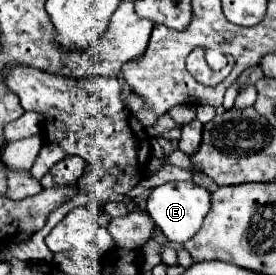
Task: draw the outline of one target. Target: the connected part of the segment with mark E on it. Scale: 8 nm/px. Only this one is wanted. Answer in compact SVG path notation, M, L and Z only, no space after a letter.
M192 181L164 183L160 187L154 187L148 197L150 217L162 229L162 233L174 243L190 241L190 237L194 237L198 233L198 229L202 227L202 221L208 211L210 211L210 193Z

